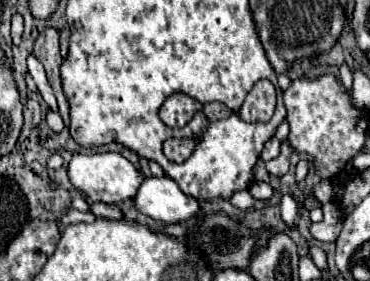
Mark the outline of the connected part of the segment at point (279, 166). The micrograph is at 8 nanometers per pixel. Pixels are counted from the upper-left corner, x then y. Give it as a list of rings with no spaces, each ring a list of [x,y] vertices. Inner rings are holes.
[[[281,142],[281,154],[279,154],[275,160],[269,160],[269,162],[265,164],[267,172],[269,172],[271,176],[277,176],[277,178],[285,176],[287,170],[289,170],[289,156],[291,156],[289,144],[287,144],[287,142]]]

